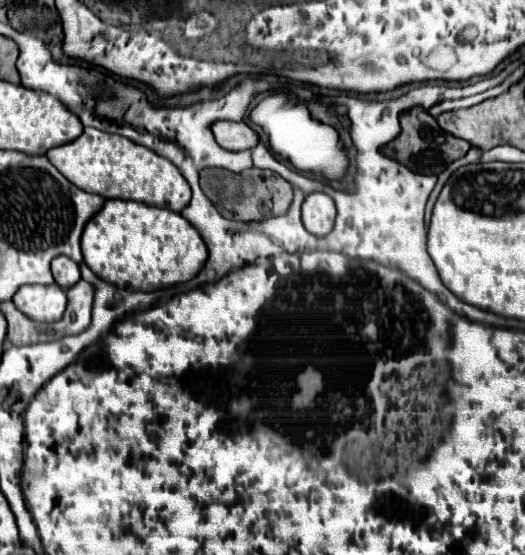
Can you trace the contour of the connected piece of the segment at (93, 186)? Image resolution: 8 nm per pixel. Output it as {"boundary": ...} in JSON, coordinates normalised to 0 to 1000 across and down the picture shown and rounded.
{"boundary":[[[162,229],[150,250],[93,268],[90,283],[139,333],[162,341],[166,348],[185,348],[200,359],[261,362],[291,373],[318,373],[333,384],[345,384],[364,362],[360,330],[341,312],[341,305],[326,297],[322,286],[230,243]]]}

